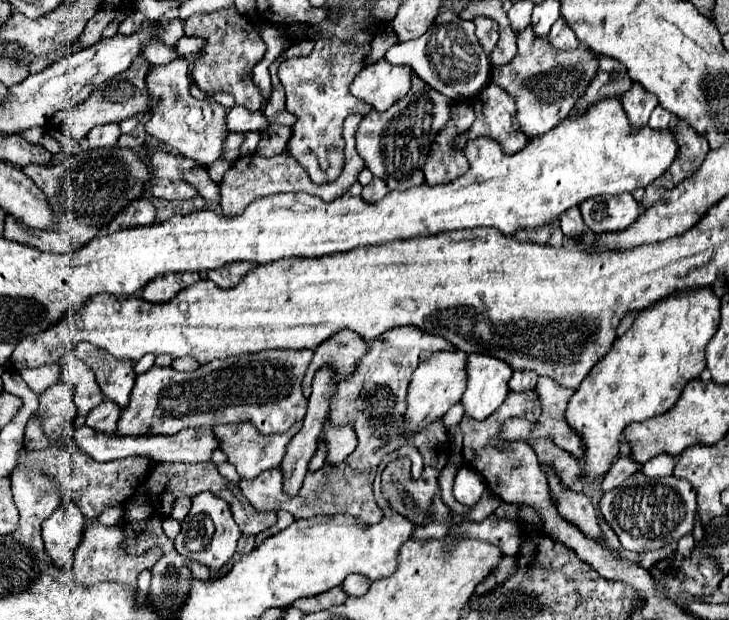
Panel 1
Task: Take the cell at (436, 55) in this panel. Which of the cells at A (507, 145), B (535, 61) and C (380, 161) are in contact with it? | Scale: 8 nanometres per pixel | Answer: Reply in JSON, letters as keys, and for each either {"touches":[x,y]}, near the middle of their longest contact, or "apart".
{"A":{"touches":[484,88]},"B":{"touches":[490,73]},"C":{"touches":[431,86]}}

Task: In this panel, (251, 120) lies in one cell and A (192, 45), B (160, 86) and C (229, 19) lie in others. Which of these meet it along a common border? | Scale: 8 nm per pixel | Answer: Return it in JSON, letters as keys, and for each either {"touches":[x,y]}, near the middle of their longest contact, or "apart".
{"A":"apart","B":{"touches":[225,122]},"C":{"touches":[248,108]}}

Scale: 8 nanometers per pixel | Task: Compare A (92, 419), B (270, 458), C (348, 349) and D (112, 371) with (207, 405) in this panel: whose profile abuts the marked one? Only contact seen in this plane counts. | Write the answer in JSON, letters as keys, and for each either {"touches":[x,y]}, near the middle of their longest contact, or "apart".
{"A":{"touches":[117,421]},"B":{"touches":[257,428]},"C":{"touches":[304,375]},"D":{"touches":[129,393]}}

